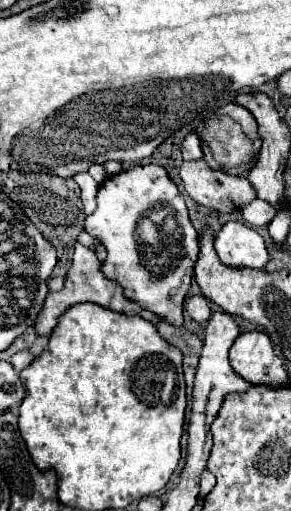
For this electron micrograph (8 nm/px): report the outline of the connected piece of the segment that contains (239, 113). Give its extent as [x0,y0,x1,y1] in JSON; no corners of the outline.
[217,102,259,144]

